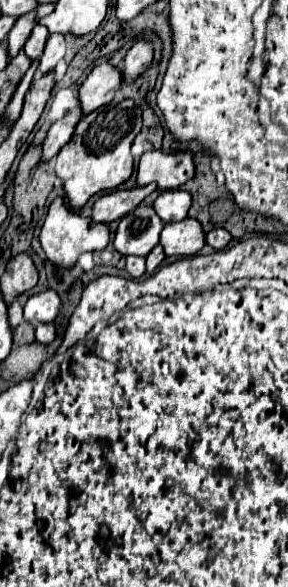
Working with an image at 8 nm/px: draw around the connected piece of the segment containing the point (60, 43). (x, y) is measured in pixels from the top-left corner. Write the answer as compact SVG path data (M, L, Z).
M50 34L44 54L40 56L40 70L42 72L50 72L62 58L64 58L64 50L66 50L66 42L62 34Z

